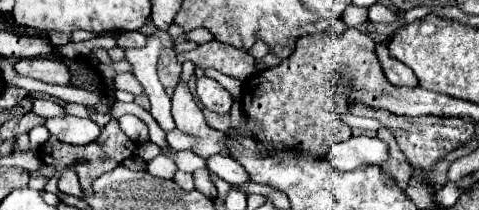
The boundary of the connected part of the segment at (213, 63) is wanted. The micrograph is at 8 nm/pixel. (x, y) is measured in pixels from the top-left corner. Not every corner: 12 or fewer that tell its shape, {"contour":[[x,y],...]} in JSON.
{"contour":[[219,41],[179,53],[179,63],[247,79],[255,59]]}

